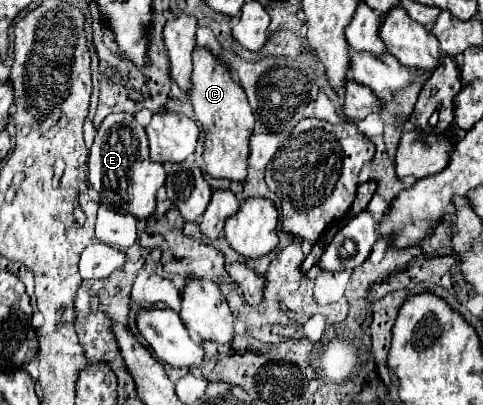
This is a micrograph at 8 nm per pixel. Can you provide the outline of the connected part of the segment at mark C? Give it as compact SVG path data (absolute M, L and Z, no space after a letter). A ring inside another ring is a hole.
M199 46L193 52L191 82L193 82L193 88L189 92L189 100L193 102L197 122L205 130L205 144L203 144L205 172L211 178L245 182L247 180L249 138L253 134L255 118L251 114L243 88L231 78L231 74L219 64L219 60L211 52Z

